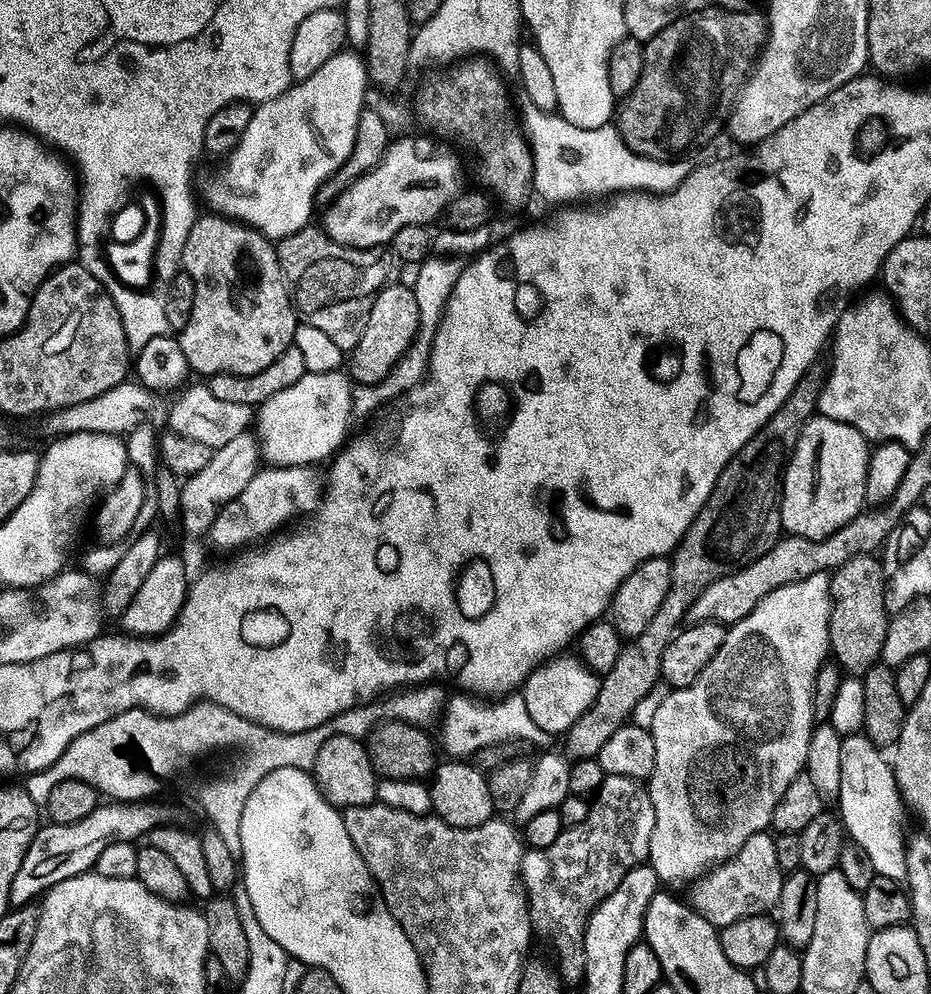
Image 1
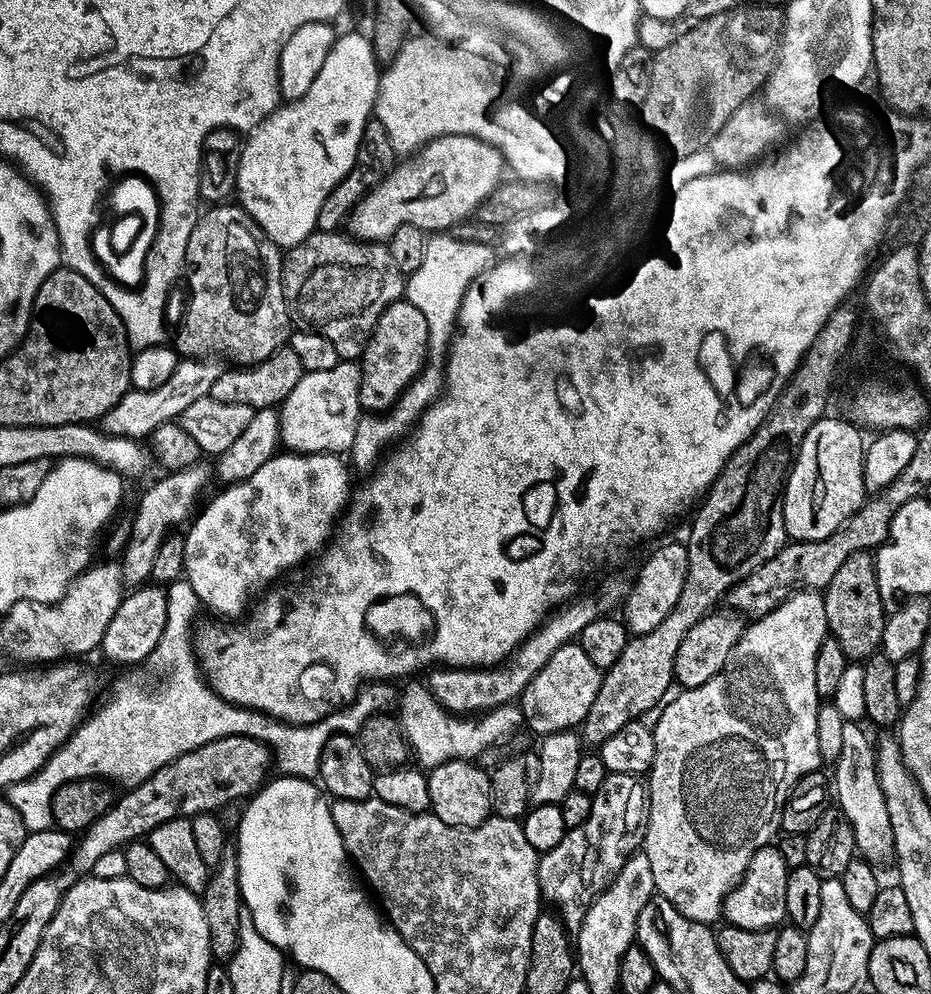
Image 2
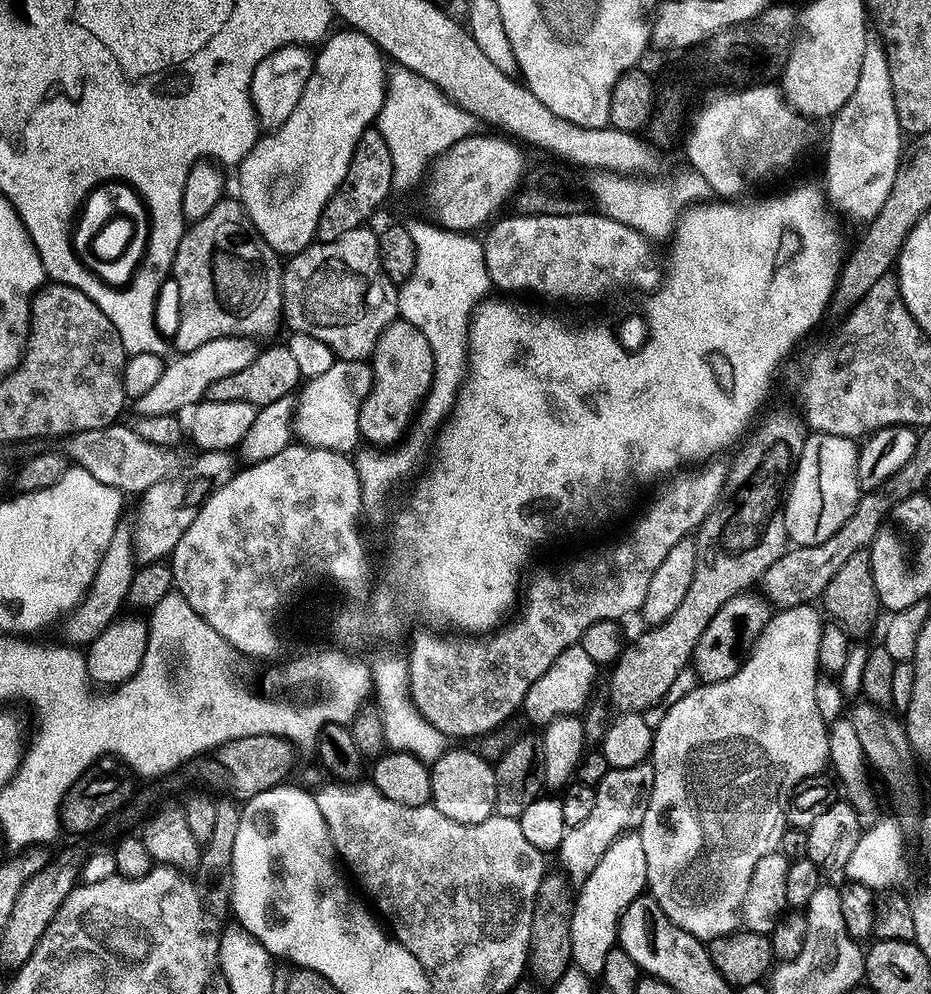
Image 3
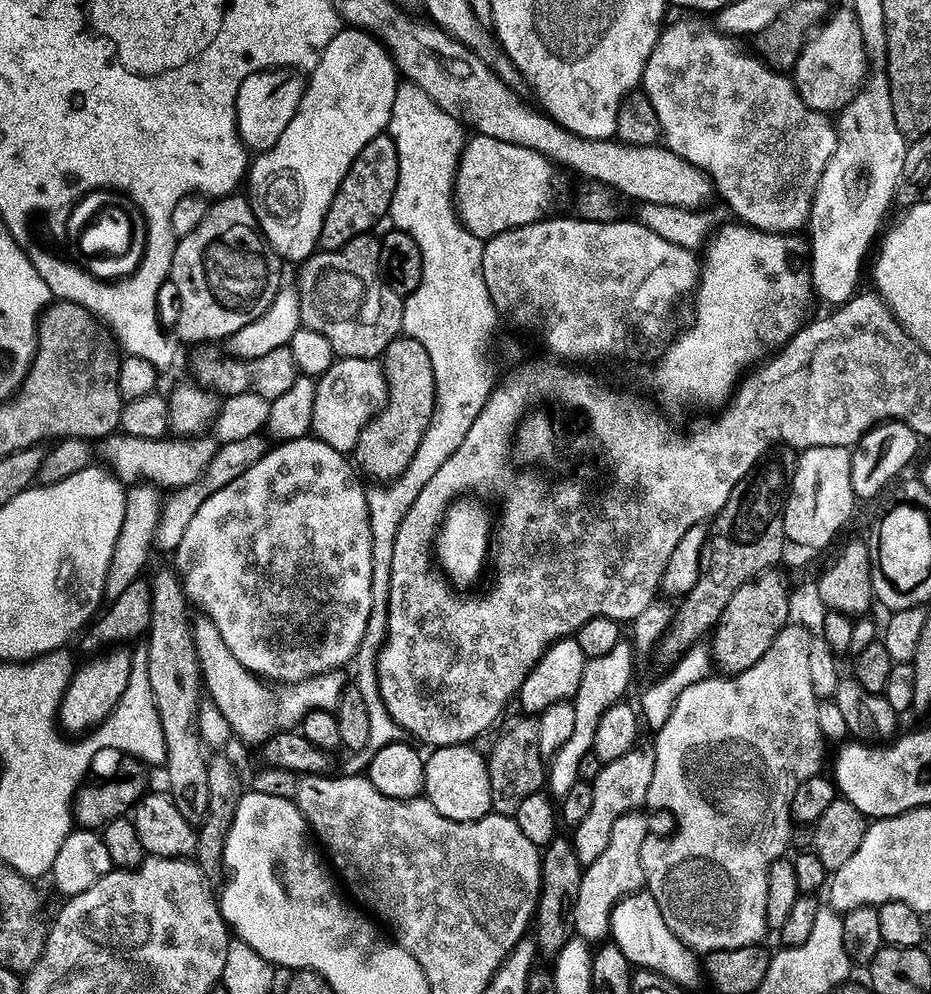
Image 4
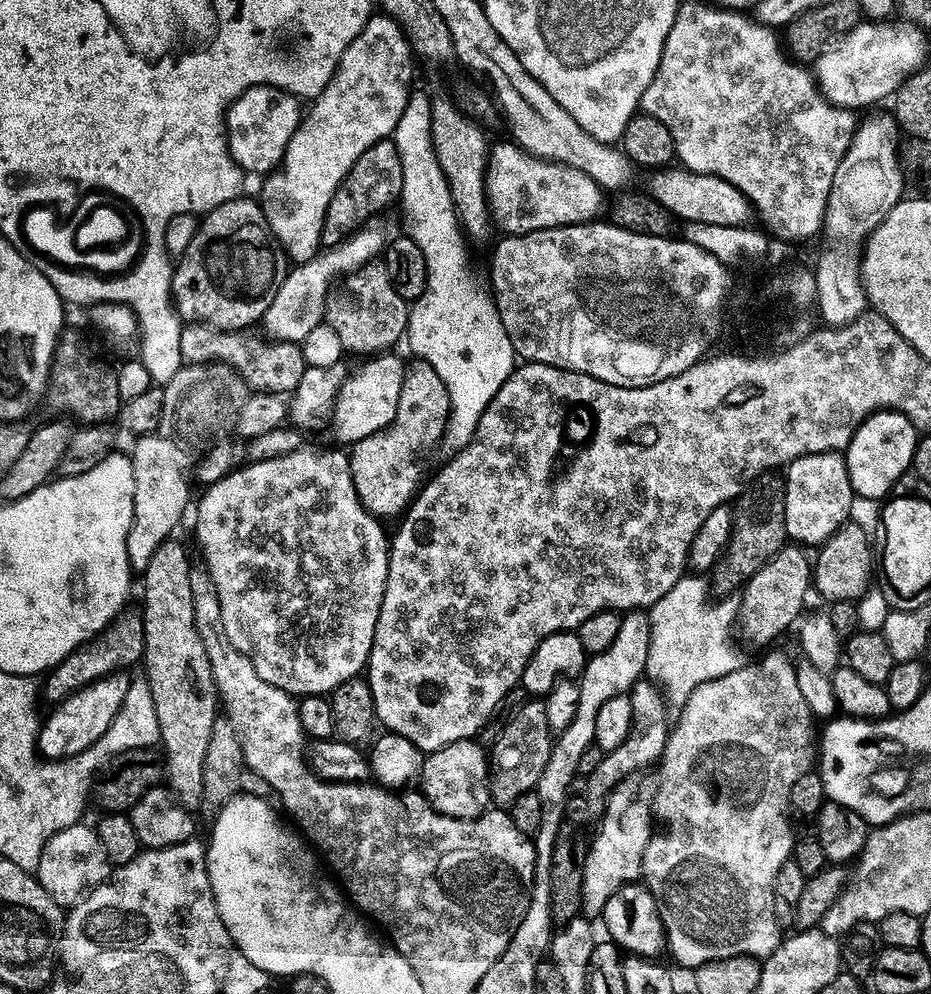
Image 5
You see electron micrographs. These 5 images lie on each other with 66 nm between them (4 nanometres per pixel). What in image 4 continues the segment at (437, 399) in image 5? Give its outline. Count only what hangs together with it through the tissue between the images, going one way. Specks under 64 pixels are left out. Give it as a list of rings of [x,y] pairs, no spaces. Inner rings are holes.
[[[403,334],[397,336],[385,350],[382,363],[388,383],[388,402],[364,425],[354,449],[359,471],[365,477],[373,476],[376,482],[394,480],[406,470],[426,434],[436,405],[434,366],[430,366],[430,354],[426,354],[422,342],[414,342],[414,338]]]

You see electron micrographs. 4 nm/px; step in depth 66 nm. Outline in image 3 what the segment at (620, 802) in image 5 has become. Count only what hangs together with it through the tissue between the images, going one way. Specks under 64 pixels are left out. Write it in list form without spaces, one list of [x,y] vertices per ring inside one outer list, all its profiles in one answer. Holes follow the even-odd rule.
[[[636,830],[625,832],[602,856],[602,862],[579,887],[576,896],[576,909],[572,915],[572,958],[587,976],[596,978],[603,973],[604,963],[617,947],[624,912],[639,896],[645,895],[647,886],[646,850],[642,850],[640,833]]]

